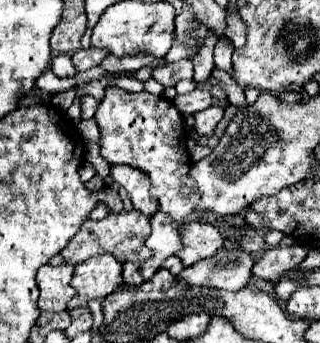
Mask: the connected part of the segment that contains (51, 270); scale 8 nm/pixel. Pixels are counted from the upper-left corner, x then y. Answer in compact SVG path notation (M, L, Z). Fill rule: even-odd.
M45 264L37 272L37 286L41 290L39 310L41 316L37 320L39 326L45 326L55 312L65 310L65 304L75 296L75 288L71 286L73 266L49 266Z

